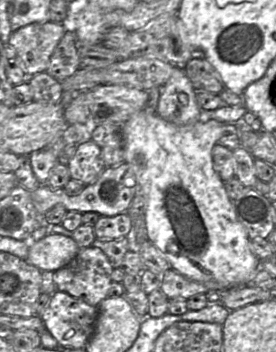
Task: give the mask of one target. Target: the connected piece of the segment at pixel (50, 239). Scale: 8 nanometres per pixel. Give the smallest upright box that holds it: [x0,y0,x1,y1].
[26,233,79,272]

